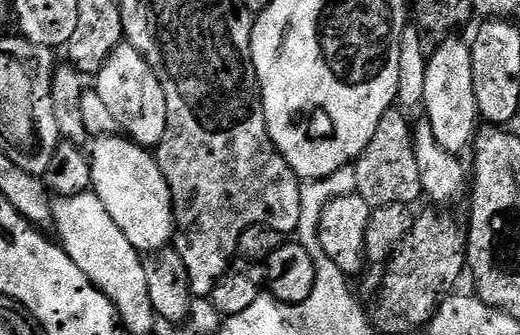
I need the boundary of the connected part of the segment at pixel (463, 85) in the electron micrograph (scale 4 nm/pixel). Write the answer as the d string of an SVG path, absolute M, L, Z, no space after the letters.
M448 39L430 54L425 71L425 99L423 109L425 119L433 127L433 135L437 135L437 143L445 147L445 151L456 155L472 144L477 132L477 110L475 108L475 92L473 91L473 67L468 42Z

